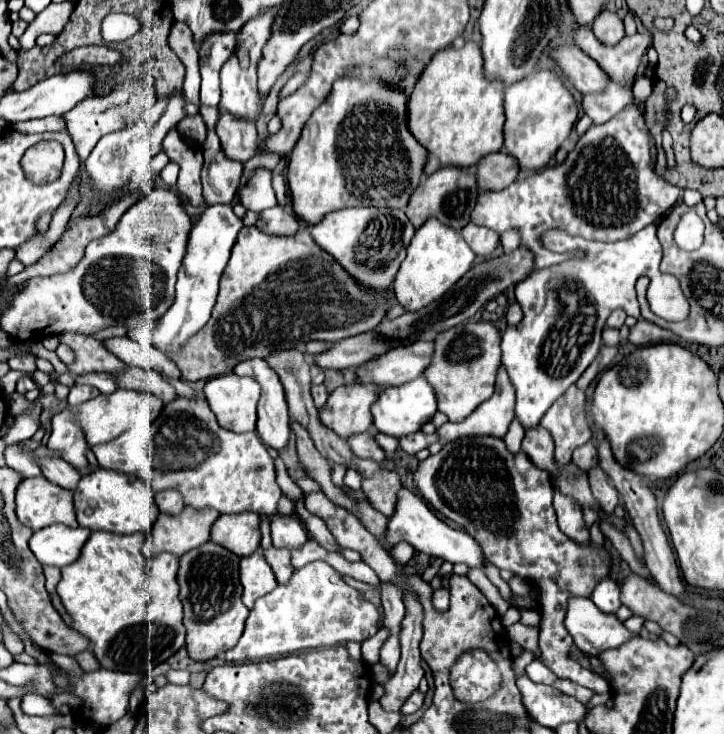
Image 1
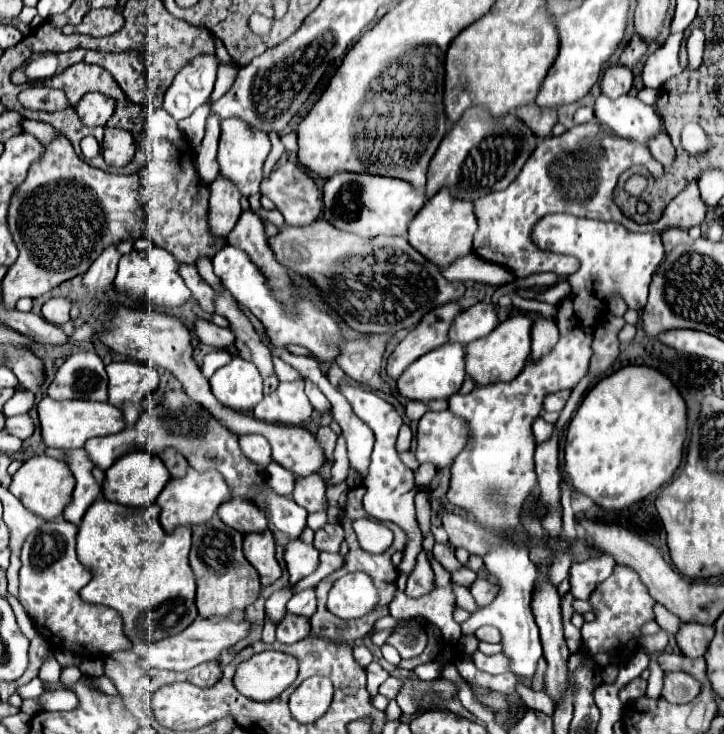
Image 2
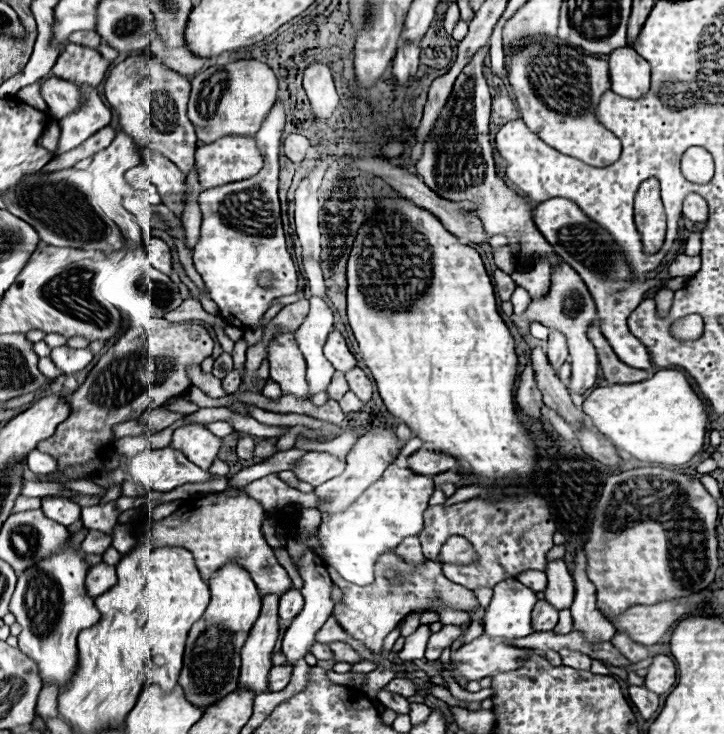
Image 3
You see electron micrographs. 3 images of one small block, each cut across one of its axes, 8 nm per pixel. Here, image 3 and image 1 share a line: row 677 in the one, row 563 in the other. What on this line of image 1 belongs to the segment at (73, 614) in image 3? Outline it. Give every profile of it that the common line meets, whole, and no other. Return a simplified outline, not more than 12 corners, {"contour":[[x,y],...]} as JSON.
{"contour":[[52,524],[36,530],[30,550],[42,566],[78,560],[88,528]]}

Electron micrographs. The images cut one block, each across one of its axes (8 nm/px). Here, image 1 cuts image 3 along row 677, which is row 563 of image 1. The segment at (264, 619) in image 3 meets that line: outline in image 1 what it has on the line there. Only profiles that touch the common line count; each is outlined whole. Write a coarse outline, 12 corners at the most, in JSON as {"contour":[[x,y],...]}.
{"contour":[[260,550],[240,560],[242,602],[252,608],[278,586]]}

